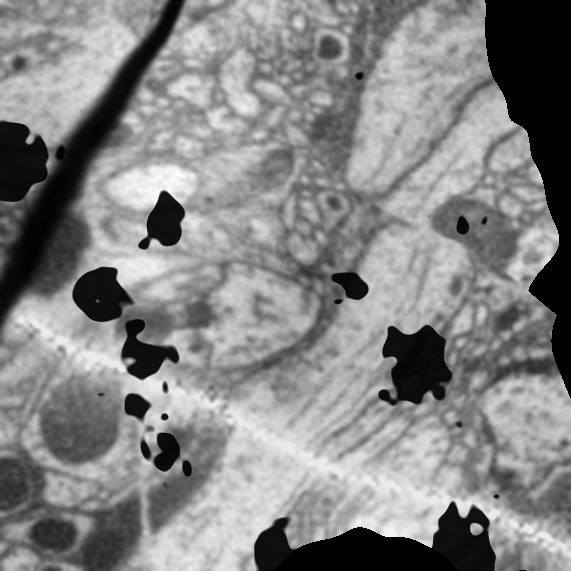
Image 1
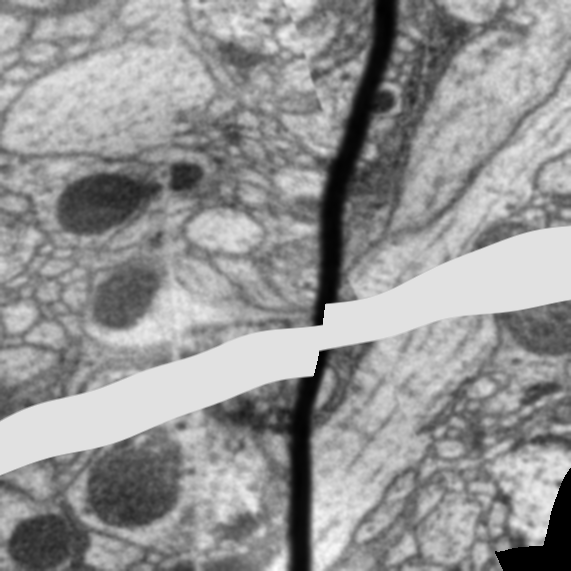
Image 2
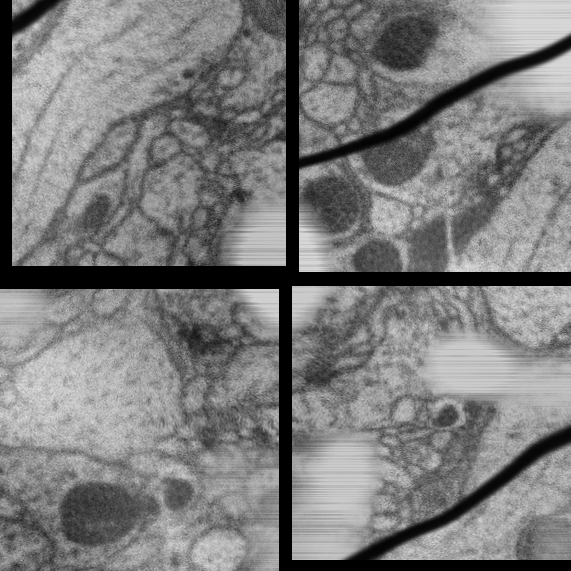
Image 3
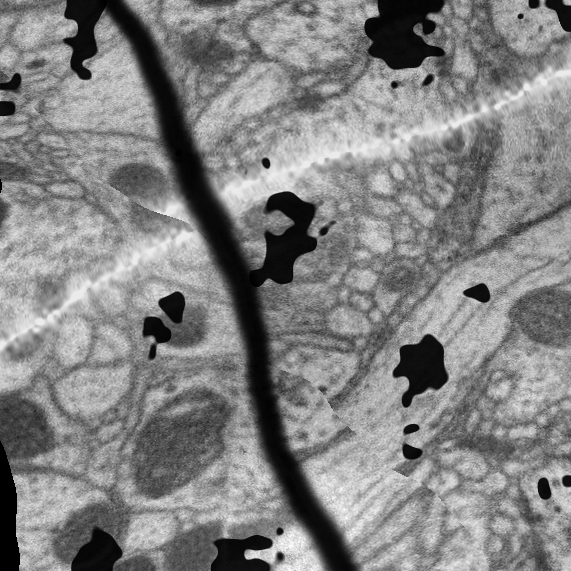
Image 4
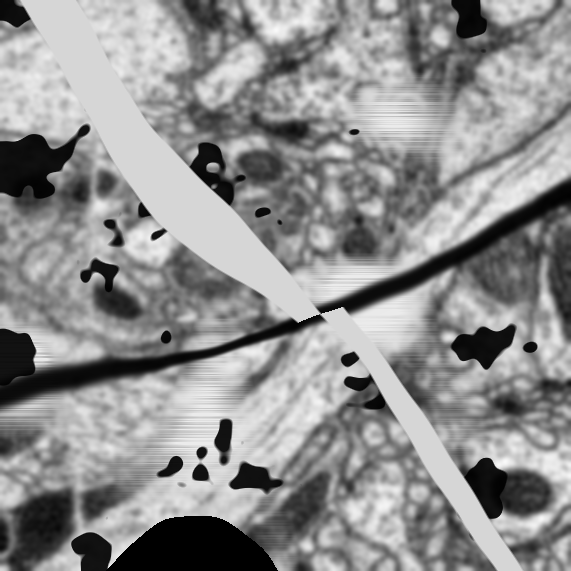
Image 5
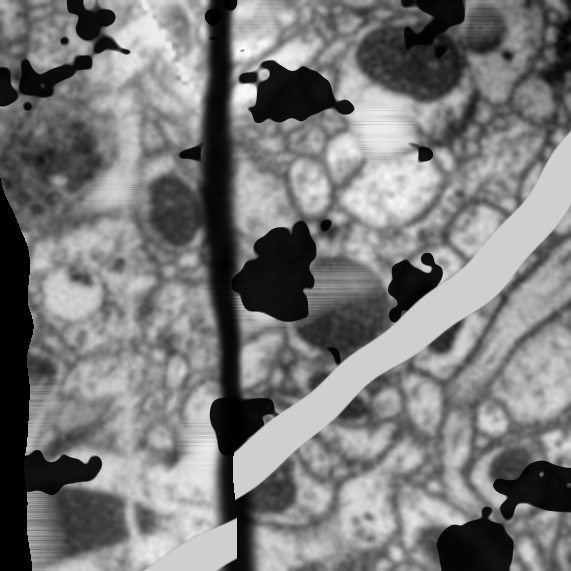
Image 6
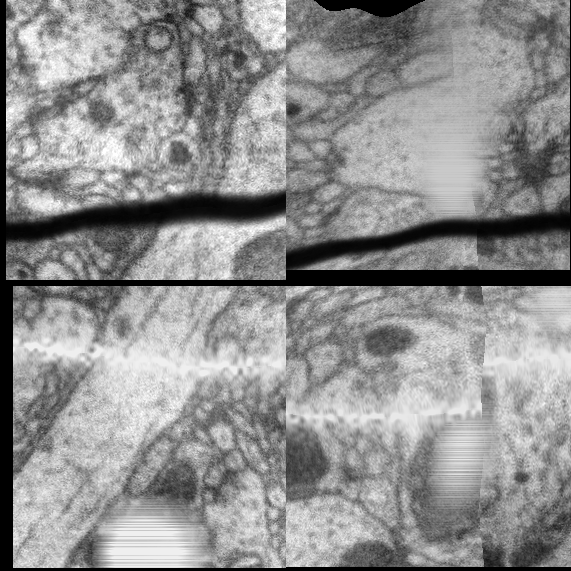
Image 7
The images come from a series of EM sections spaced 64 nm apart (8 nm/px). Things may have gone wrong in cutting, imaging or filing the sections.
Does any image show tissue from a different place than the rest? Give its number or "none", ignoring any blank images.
6

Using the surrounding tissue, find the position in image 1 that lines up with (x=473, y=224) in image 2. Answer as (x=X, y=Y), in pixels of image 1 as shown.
(x=432, y=196)

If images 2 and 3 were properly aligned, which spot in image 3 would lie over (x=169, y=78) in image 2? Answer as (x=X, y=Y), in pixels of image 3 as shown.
(x=136, y=371)

